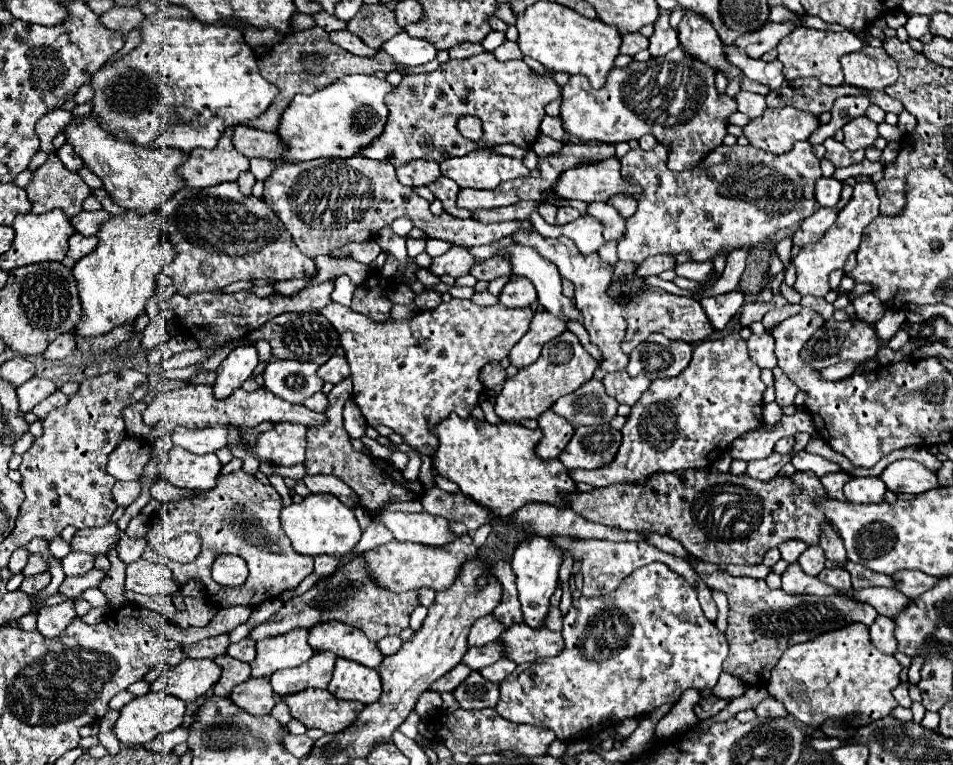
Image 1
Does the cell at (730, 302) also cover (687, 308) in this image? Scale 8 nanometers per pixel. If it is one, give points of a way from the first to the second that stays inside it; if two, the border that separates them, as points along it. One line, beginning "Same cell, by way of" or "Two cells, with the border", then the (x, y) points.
Two cells, with the border (699, 300), (702, 309), (706, 312), (715, 330)

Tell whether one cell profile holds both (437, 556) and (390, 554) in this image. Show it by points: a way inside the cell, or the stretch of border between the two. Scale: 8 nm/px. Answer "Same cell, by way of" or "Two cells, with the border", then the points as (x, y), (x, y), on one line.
Same cell, by way of (399, 550)

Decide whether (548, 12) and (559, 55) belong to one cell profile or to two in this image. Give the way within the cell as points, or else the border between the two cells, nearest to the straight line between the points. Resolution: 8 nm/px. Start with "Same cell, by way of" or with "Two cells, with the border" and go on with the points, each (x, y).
Same cell, by way of (558, 48)

